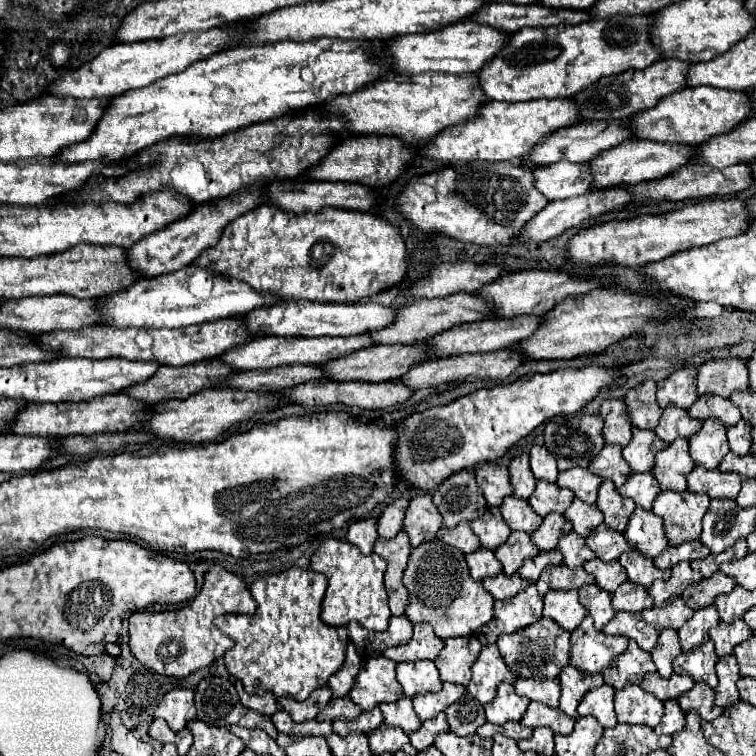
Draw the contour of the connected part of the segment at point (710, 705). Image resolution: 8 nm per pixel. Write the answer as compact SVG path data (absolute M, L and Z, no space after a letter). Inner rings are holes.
M697 682L689 692L683 694L679 698L679 704L685 712L689 712L689 710L699 712L701 718L708 722L715 720L723 712L723 708L715 706L715 702L713 702L713 690L701 682Z

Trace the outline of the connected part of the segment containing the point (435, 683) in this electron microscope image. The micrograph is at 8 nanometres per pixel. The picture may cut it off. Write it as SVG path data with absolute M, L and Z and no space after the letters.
M401 662L397 664L397 680L403 686L405 696L413 698L417 694L439 692L441 680L439 670L433 662Z

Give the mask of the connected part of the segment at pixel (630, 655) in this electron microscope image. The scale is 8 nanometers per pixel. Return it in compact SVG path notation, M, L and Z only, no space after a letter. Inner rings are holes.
M629 640L629 646L623 654L613 658L609 668L605 668L605 684L619 690L623 684L641 684L643 676L647 672L655 672L655 664L651 660L651 654L641 650L633 640Z

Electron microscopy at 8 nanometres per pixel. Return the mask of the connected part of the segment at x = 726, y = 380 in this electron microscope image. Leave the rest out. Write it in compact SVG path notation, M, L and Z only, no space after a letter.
M743 358L709 360L699 366L697 392L729 398L735 390L749 388L749 368Z

